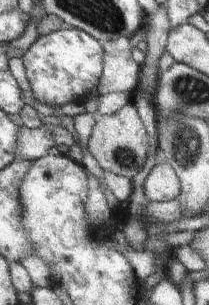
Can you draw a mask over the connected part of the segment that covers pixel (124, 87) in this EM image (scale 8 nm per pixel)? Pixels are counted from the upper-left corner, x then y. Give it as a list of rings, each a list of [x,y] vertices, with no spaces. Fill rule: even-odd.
[[[122,51],[116,55],[105,54],[105,73],[98,88],[99,94],[135,94],[140,86],[142,66],[136,62],[132,51]]]

